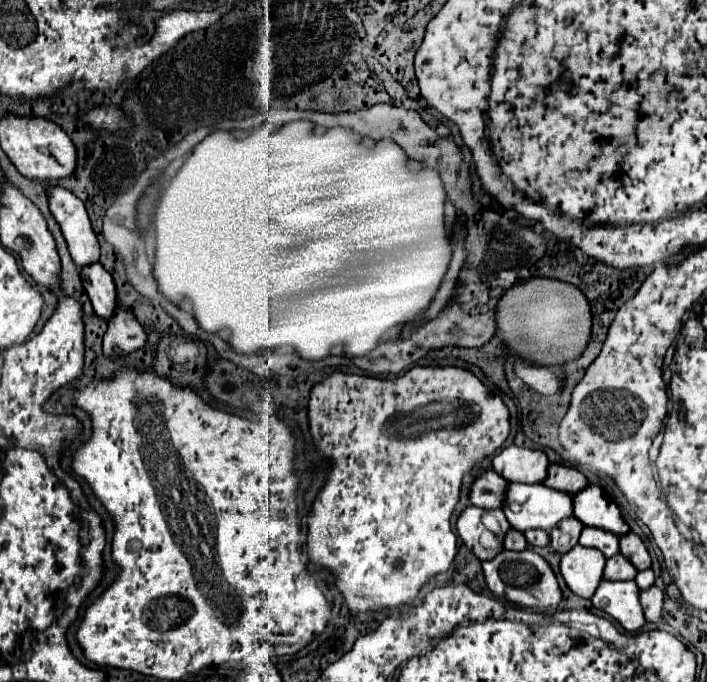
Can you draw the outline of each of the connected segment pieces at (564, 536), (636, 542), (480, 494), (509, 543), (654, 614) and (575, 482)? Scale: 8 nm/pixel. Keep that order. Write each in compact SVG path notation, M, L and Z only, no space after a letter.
M569 515L567 519L563 519L563 523L557 523L557 525L549 531L551 547L553 547L557 553L569 551L571 547L577 545L579 535L581 535L581 529L583 529L583 523L579 523L579 519L575 519L573 515Z
M633 531L619 537L619 547L621 547L621 555L627 557L635 565L637 571L651 567L651 557L647 553L647 547L641 541L641 537L635 535Z
M487 469L473 479L469 501L471 505L483 507L483 509L501 507L505 499L505 487L507 487L507 481L501 475L497 475L493 469Z
M509 529L507 537L505 537L505 549L511 549L511 551L521 551L527 547L527 541L525 541L525 535L519 533L517 529Z
M655 585L641 591L641 605L645 611L647 621L661 621L661 607L663 607L663 591Z
M551 463L547 469L547 483L545 485L551 489L559 489L569 495L575 495L577 491L587 487L587 479L583 473L579 473L573 467Z

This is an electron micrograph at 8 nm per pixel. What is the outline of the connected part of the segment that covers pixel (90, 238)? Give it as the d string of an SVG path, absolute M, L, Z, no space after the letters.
M47 185L45 191L49 211L61 227L75 265L83 267L99 261L99 243L91 229L83 201L59 185Z

